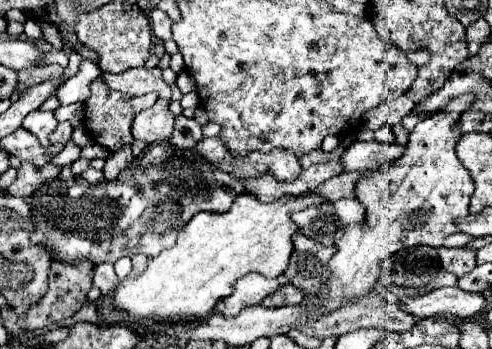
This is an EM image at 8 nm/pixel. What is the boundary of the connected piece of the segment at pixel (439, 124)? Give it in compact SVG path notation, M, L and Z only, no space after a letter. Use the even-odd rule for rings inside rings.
M471 94L457 96L441 112L421 120L409 134L403 156L357 182L355 194L365 206L365 220L363 224L349 224L343 238L335 242L337 252L329 260L329 278L317 294L307 296L307 310L301 312L299 322L315 322L345 302L359 302L371 294L379 278L379 264L391 254L421 244L439 248L445 236L457 232L451 220L469 214L473 180L455 156L455 144L461 136L453 132L453 126L469 110L471 100Z

